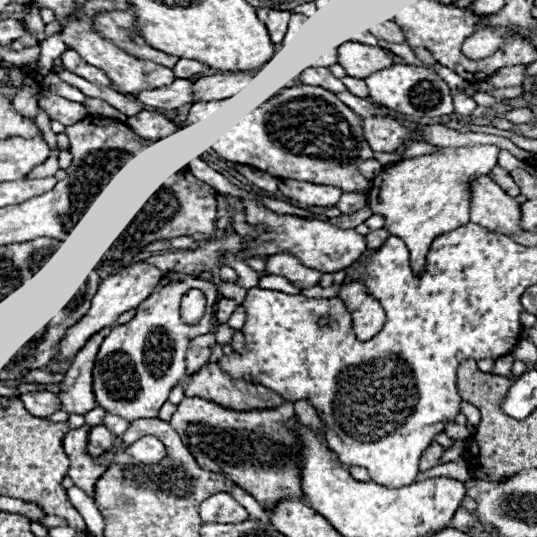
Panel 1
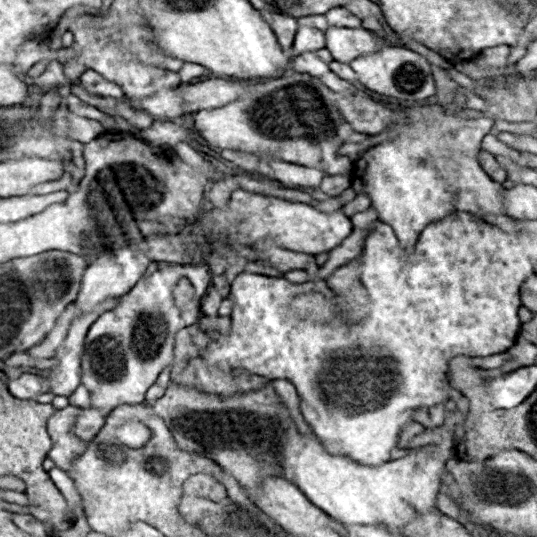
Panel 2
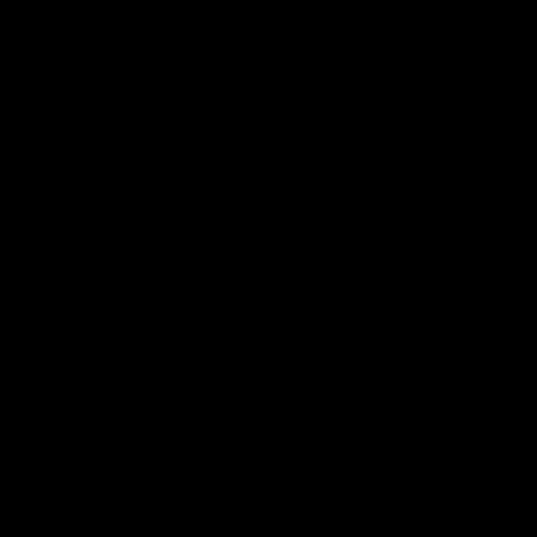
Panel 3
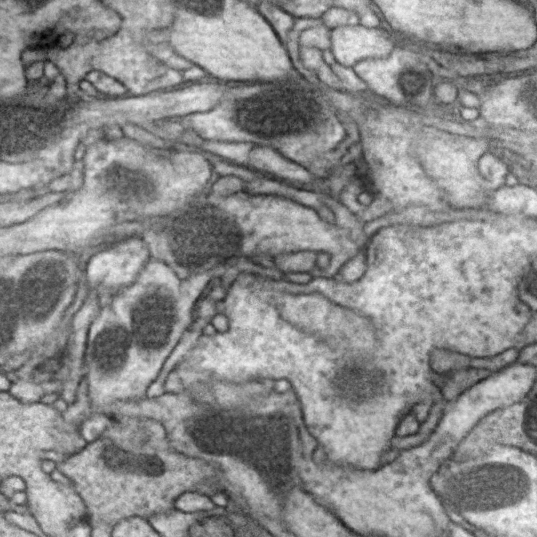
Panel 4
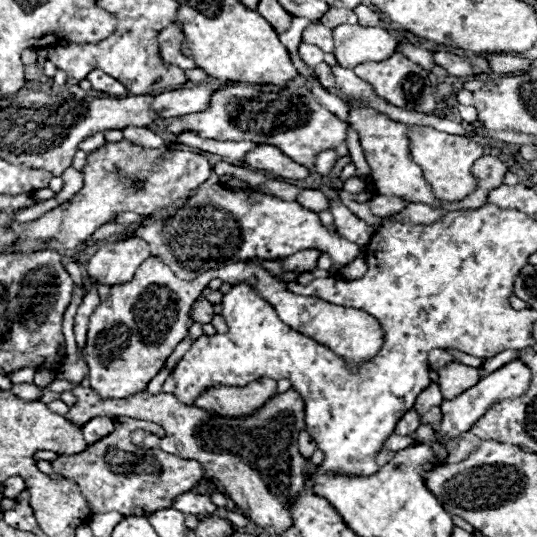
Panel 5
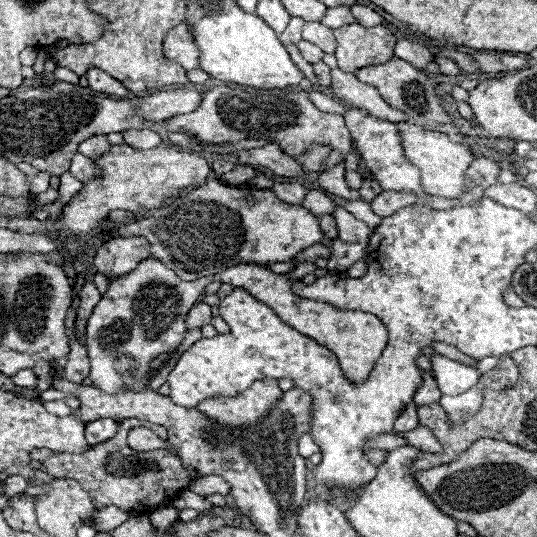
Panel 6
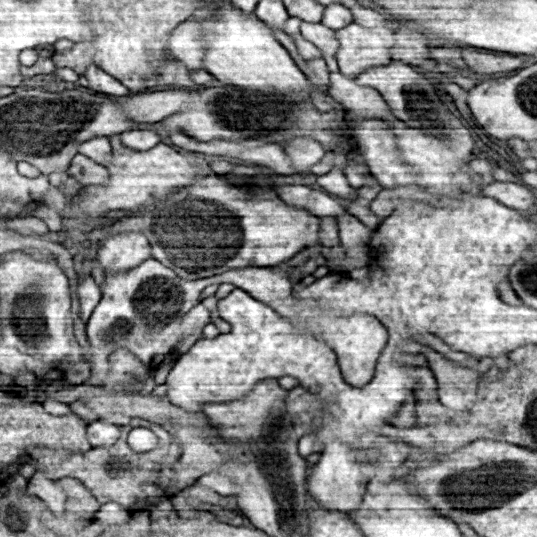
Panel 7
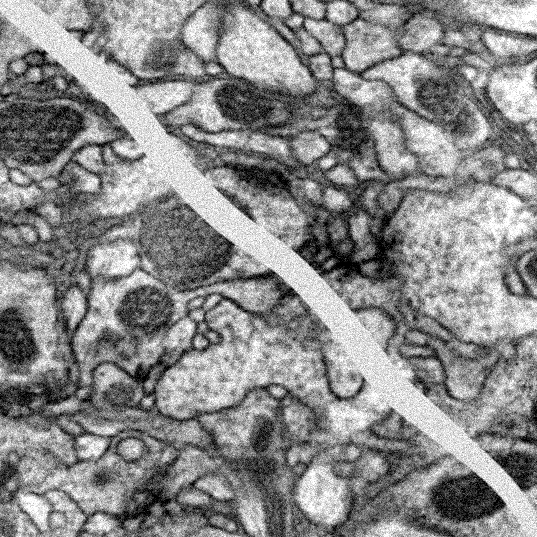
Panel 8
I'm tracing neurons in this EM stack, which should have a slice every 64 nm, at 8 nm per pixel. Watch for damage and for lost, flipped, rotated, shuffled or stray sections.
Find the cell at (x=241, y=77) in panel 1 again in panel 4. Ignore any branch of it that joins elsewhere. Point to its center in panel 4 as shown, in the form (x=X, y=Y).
(x=199, y=99)

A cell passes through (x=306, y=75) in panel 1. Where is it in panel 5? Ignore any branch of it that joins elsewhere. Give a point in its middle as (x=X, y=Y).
(x=311, y=55)

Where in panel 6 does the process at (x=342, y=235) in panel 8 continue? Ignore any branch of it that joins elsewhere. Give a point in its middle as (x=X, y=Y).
(x=330, y=228)

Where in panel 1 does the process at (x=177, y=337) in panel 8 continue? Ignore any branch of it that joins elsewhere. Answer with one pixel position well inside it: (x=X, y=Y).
(x=226, y=308)

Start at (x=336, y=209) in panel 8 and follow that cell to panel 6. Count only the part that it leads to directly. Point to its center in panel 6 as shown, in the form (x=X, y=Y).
(x=317, y=202)

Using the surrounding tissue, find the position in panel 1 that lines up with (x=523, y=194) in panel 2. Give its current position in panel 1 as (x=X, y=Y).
(x=535, y=207)

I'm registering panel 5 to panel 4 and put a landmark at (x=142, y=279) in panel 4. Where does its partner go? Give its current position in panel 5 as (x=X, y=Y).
(x=142, y=279)

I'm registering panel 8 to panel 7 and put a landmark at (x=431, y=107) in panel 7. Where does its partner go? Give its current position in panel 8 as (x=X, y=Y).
(x=446, y=93)

